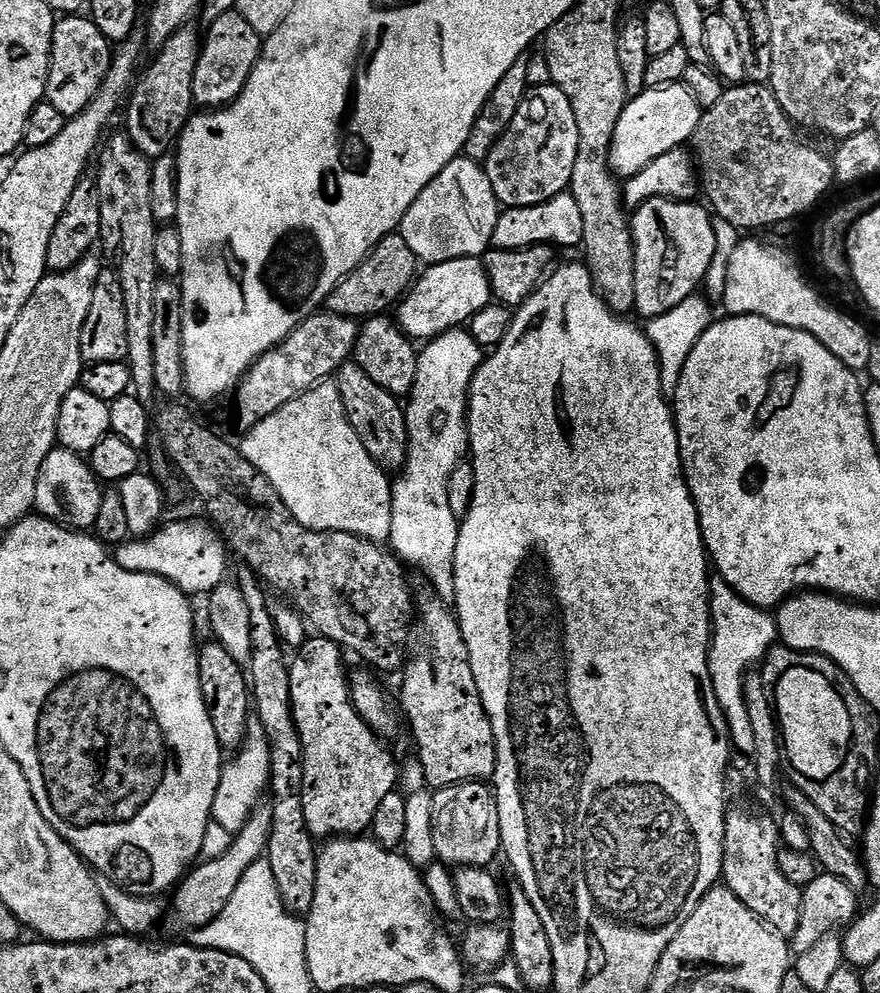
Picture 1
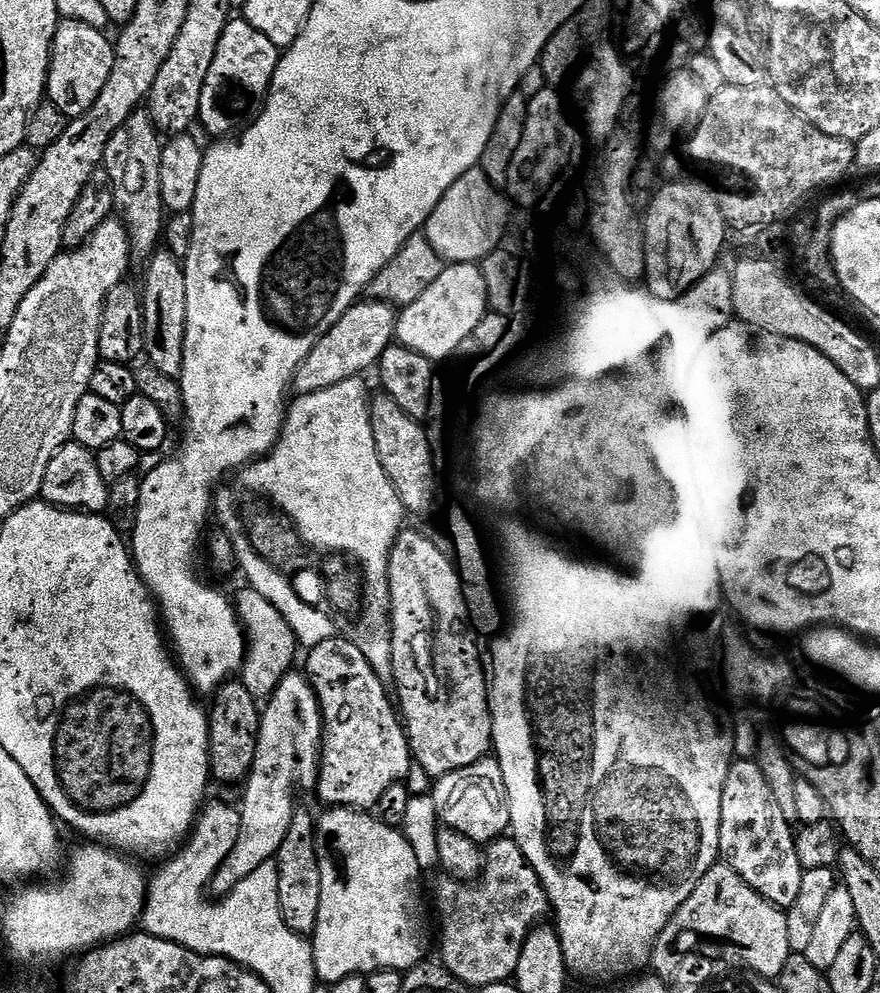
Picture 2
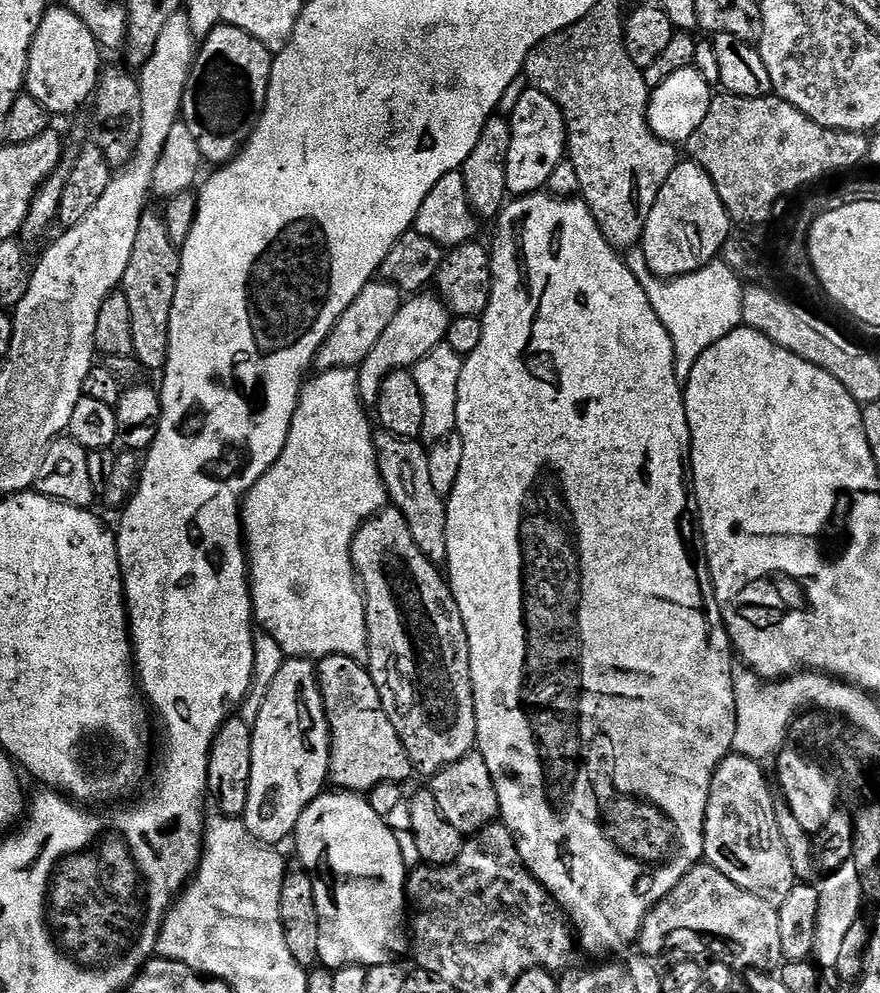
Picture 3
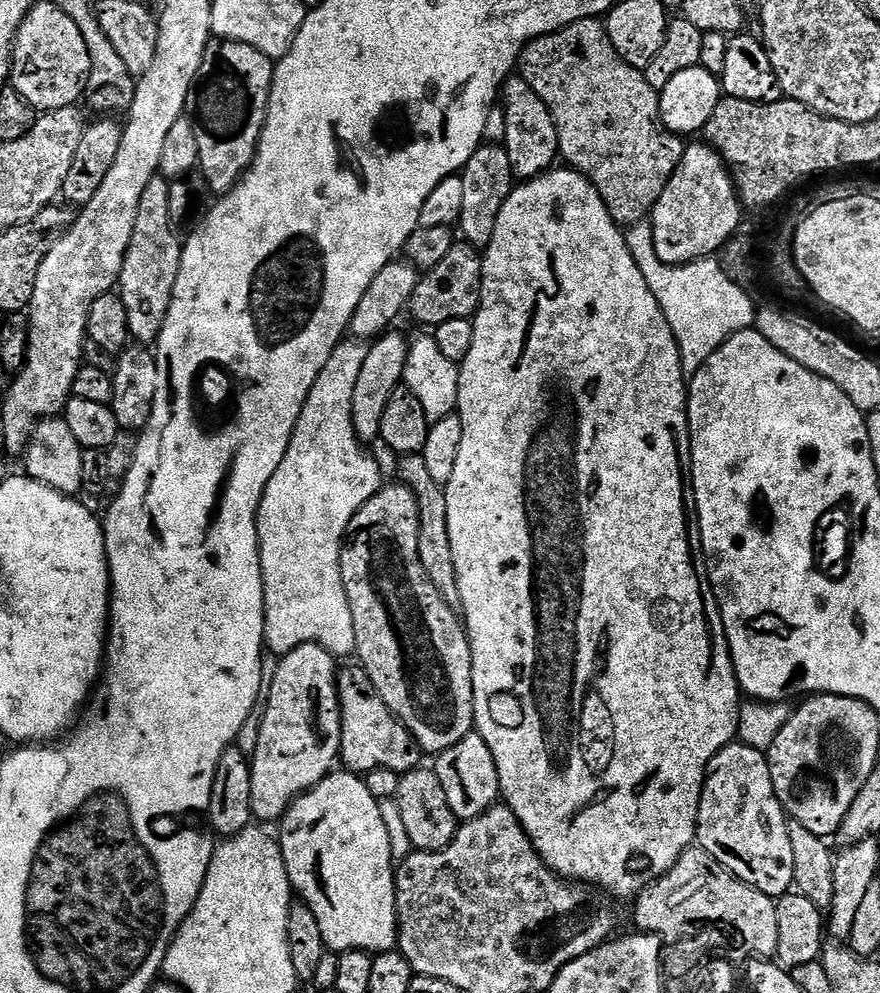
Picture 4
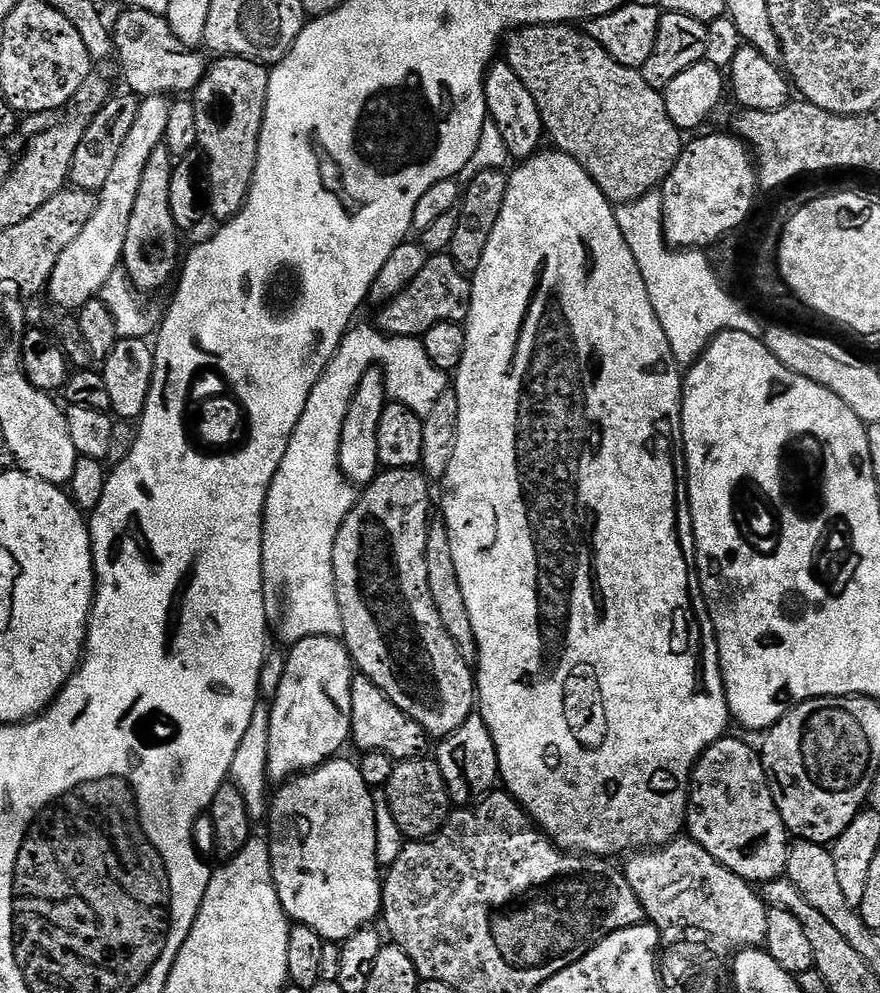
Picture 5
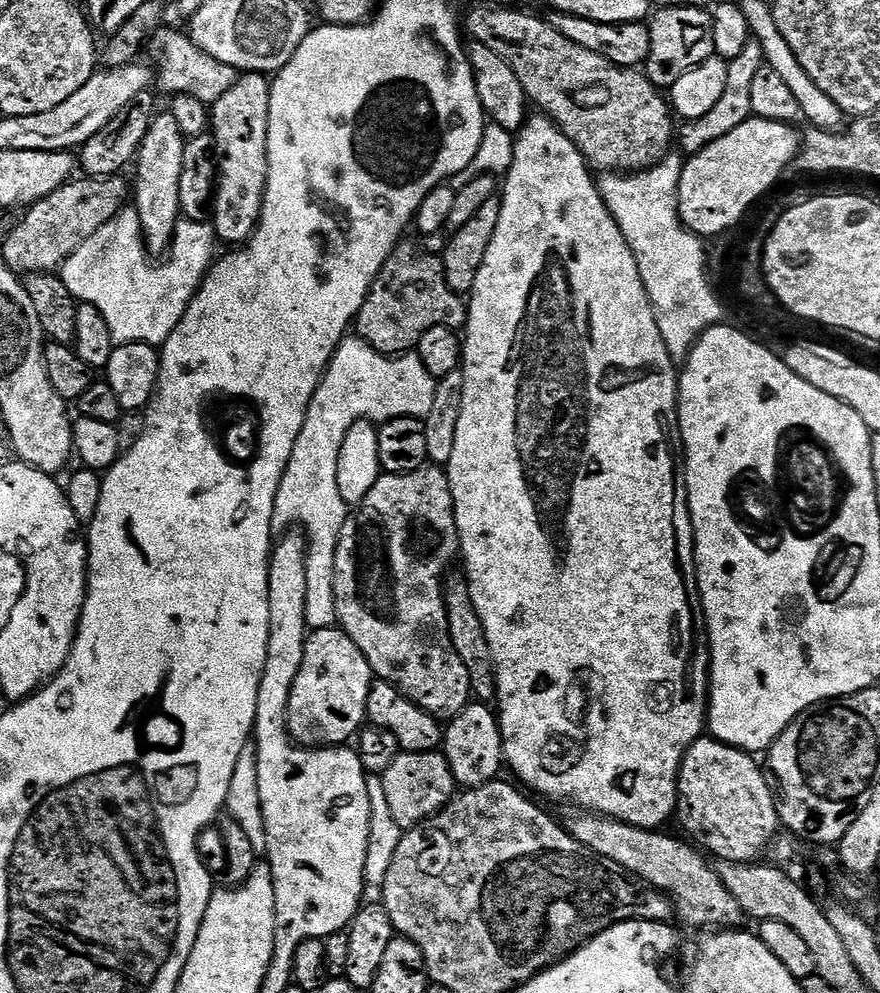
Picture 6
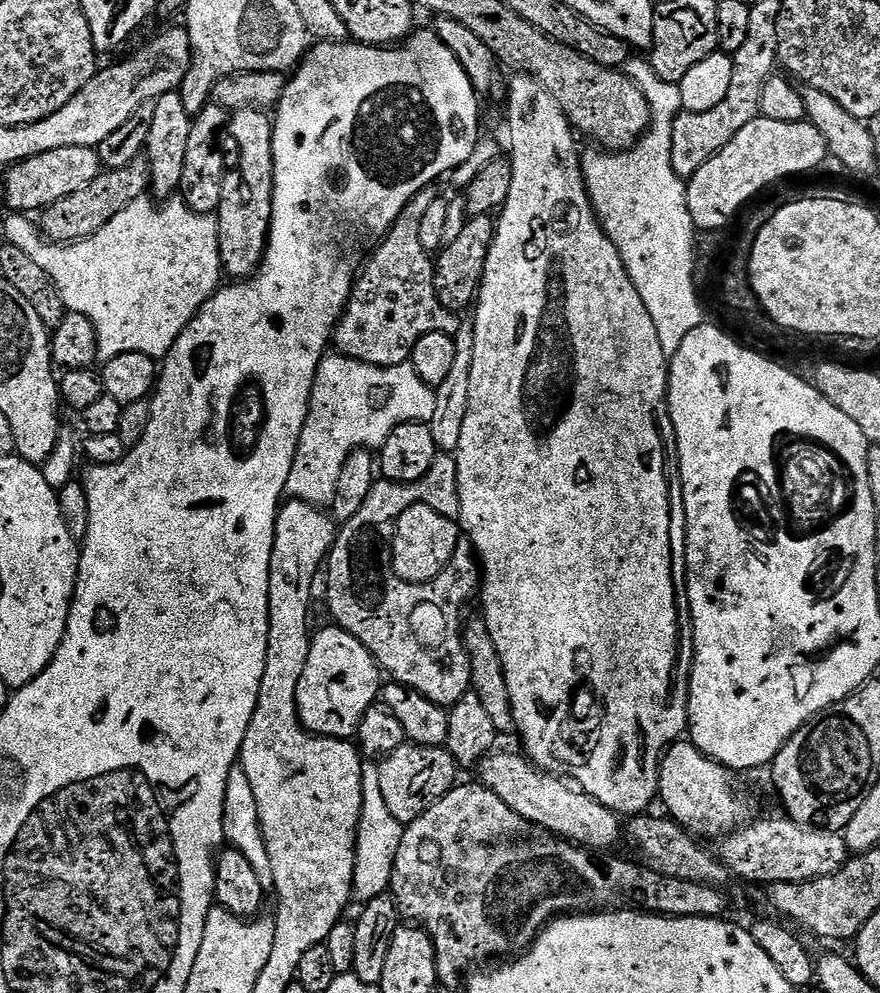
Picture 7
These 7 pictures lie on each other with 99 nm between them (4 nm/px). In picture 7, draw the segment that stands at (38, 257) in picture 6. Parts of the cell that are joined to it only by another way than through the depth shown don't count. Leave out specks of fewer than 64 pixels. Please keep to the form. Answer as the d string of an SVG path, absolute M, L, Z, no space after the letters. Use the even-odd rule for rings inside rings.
M144 158L130 162L121 168L101 171L100 176L94 178L94 182L90 182L90 186L77 190L74 194L70 194L70 198L62 198L62 202L54 202L50 207L43 209L42 231L53 244L66 245L77 240L85 240L90 234L102 230L102 226L106 226L106 222L110 222L110 218L115 218L121 210L126 210L126 206L130 206L130 202L142 198L149 191L151 183L150 166L147 159Z

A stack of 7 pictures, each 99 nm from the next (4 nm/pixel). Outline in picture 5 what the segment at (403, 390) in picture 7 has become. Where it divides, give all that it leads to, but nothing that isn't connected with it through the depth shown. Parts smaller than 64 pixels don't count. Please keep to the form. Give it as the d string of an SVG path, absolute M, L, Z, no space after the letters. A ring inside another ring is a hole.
M357 323L344 333L334 358L330 358L314 390L310 390L306 410L302 410L302 418L298 418L298 426L294 426L290 446L286 446L286 458L282 458L282 466L278 466L278 474L274 474L274 482L266 498L262 566L265 581L272 583L273 580L284 595L284 621L280 624L280 632L288 639L288 642L311 636L340 638L344 634L342 610L338 606L336 579L334 578L334 542L338 538L338 530L342 522L358 503L357 489L340 469L342 422L346 422L346 414L350 410L350 402L354 398L354 392L358 390L358 384L362 382L362 378L370 369L379 366L386 370L389 385L396 386L400 376L408 372L404 352L416 352L416 401L414 401L416 411L423 414L431 410L432 404L438 402L438 398L442 398L442 394L450 388L449 373L438 370L438 366L430 362L430 354L426 354L423 339L414 336L385 336L371 323L359 324Z

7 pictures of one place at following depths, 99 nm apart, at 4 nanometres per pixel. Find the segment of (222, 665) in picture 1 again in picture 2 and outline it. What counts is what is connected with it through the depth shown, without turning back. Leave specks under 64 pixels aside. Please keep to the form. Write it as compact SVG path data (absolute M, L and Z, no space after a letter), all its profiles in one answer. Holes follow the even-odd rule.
M227 680L213 689L209 695L210 704L206 706L208 717L208 763L209 775L216 783L243 781L251 768L252 755L255 752L254 741L259 728L259 709L254 704L255 697L241 682Z

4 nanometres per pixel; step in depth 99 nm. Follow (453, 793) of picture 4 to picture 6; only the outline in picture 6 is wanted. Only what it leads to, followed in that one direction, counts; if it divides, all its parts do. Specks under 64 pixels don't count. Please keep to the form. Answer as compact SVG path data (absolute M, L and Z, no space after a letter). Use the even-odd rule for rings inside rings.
M470 702L444 729L442 751L448 760L457 785L461 789L481 788L501 775L500 764L505 763L504 739L500 736L500 721L487 703Z

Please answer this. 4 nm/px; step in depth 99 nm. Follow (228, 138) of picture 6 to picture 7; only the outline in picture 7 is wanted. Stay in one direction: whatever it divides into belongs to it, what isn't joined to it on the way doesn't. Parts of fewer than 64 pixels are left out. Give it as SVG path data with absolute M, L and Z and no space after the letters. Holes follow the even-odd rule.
M237 108L231 113L226 129L227 135L232 135L240 157L233 172L232 169L225 171L222 202L214 215L220 231L220 266L236 282L255 274L264 261L268 245L274 202L273 123L273 117L265 109Z

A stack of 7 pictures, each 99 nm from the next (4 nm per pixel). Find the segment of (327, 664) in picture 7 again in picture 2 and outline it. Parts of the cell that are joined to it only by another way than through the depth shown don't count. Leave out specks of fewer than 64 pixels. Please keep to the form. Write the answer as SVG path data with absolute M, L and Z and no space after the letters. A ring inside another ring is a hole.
M294 671L276 681L268 696L272 696L268 705L263 706L259 713L255 752L243 785L244 797L238 803L238 840L234 850L230 850L228 857L220 863L214 877L215 883L220 883L225 893L233 892L247 875L275 857L294 819L292 811L296 808L296 779L300 776L300 768L315 769L320 758L320 707L307 677Z

